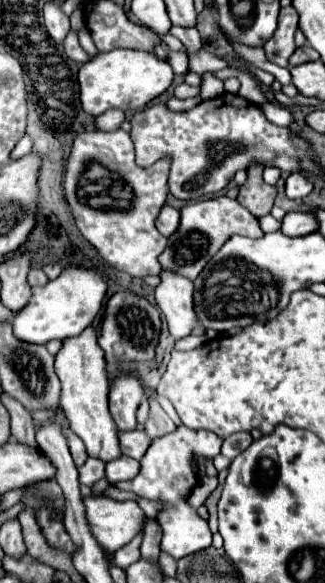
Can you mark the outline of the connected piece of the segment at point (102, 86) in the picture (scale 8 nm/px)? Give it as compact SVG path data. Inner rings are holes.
M115 49L109 53L99 53L91 61L83 63L79 69L81 107L91 117L97 117L107 109L139 111L151 99L161 95L171 85L171 81L173 81L171 65L167 61L161 61L153 53L133 49Z

